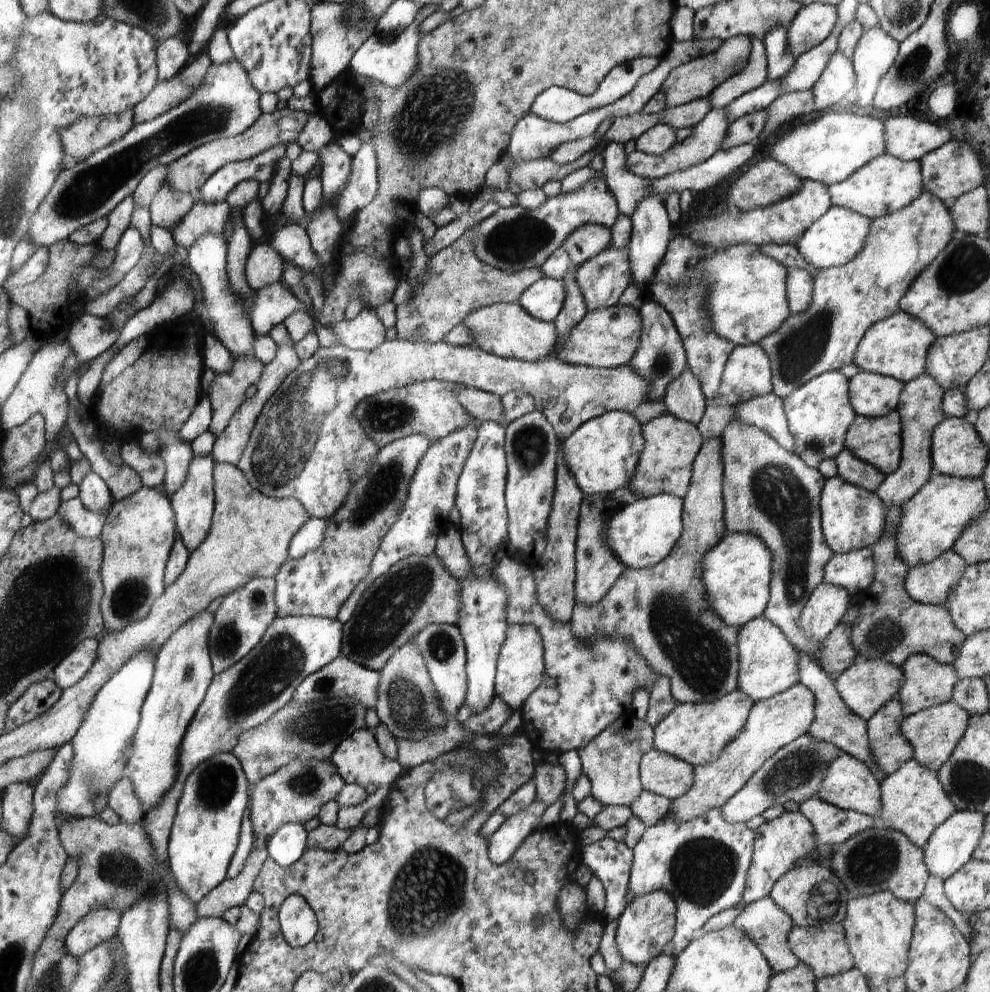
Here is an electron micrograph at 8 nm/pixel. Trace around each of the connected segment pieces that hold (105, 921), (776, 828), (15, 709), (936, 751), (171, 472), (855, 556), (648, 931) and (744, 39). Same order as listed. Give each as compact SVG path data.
M114 904L92 910L68 936L68 952L81 958L98 946L113 940L114 936L119 934L122 919L123 915L114 908Z
M784 811L781 816L765 821L756 828L754 858L747 878L747 888L743 894L740 905L751 904L766 898L775 886L775 882L783 877L791 868L796 867L796 862L812 858L816 853L816 833L810 819L798 811Z
M55 679L32 685L28 692L11 707L7 720L7 732L12 732L46 714L62 698L64 691Z
M950 701L946 702L946 704L932 706L932 708L927 708L907 716L901 730L904 738L909 739L914 747L914 760L938 772L950 760L952 753L955 752L964 733L969 728L970 720L971 716L967 710L964 710L959 703Z
M166 428L162 431L162 440L164 440L164 448L162 448L161 456L166 458L167 464L167 479L166 479L166 493L173 497L180 488L184 488L188 476L190 476L190 466L195 459L193 442L186 442L180 438L179 430L173 430Z
M875 549L851 550L846 554L834 554L827 562L824 582L843 587L854 596L871 588L875 573Z
M656 890L631 901L618 917L616 948L624 962L646 966L648 962L669 950L675 936L675 922L678 920L678 906L675 898L666 890Z
M744 35L728 38L723 41L722 46L716 52L705 57L701 56L696 60L692 59L688 64L682 64L682 66L670 70L662 88L660 88L660 92L664 93L665 96L666 108L690 104L692 100L698 100L698 98L708 98L724 80L738 74L748 64L748 57L752 48L750 42L752 42L751 38Z

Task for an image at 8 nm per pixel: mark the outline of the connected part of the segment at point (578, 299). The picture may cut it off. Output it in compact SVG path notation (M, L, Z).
M573 269L563 278L567 284L567 302L562 312L556 317L555 329L558 331L559 344L568 336L568 332L587 316L587 299L584 298L582 288L576 284L576 277Z

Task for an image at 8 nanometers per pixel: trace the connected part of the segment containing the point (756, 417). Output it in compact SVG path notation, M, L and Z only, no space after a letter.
M774 392L744 402L740 410L736 410L735 418L746 426L758 426L760 430L766 430L784 450L793 453L797 449L795 436L789 427L787 411L783 408L783 399Z

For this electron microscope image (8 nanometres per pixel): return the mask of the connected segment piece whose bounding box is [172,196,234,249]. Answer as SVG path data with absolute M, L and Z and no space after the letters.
M198 196L192 212L182 218L182 224L176 230L172 230L176 242L190 249L206 232L216 232L223 236L230 218L233 218L233 209L226 201L204 202L204 198Z

